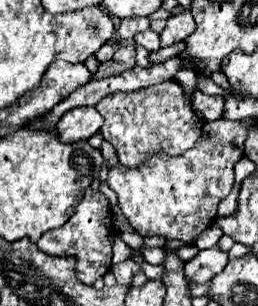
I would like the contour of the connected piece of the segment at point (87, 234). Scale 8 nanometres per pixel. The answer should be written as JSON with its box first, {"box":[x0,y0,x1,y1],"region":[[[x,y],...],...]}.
{"box":[38,189,114,285],"region":[[[86,189],[84,199],[76,205],[76,213],[60,229],[52,229],[44,233],[38,241],[38,249],[48,255],[74,255],[76,257],[76,277],[82,283],[92,285],[112,265],[114,229],[108,225],[108,219],[110,219],[110,207],[108,207],[106,197],[100,191]]]}

